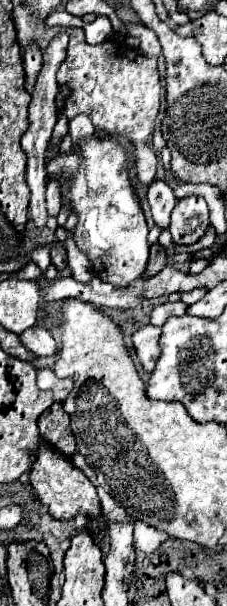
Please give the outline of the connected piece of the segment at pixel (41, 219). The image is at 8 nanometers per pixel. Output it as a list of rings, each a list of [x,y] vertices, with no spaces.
[[[60,32],[60,36],[54,36],[52,38],[52,44],[48,44],[46,52],[44,52],[44,64],[42,64],[42,70],[40,70],[40,76],[36,80],[36,86],[34,86],[34,92],[32,92],[32,102],[30,102],[30,128],[28,132],[22,136],[22,150],[26,152],[28,156],[28,170],[26,170],[26,182],[32,190],[30,194],[30,206],[28,206],[28,212],[30,212],[30,220],[34,222],[36,228],[44,228],[46,226],[46,220],[48,220],[48,212],[46,212],[46,150],[48,150],[48,142],[52,138],[52,130],[54,130],[54,124],[56,124],[56,104],[54,104],[54,98],[58,94],[58,82],[56,82],[56,72],[60,68],[60,64],[64,62],[64,56],[66,56],[66,50],[68,50],[68,34]]]

